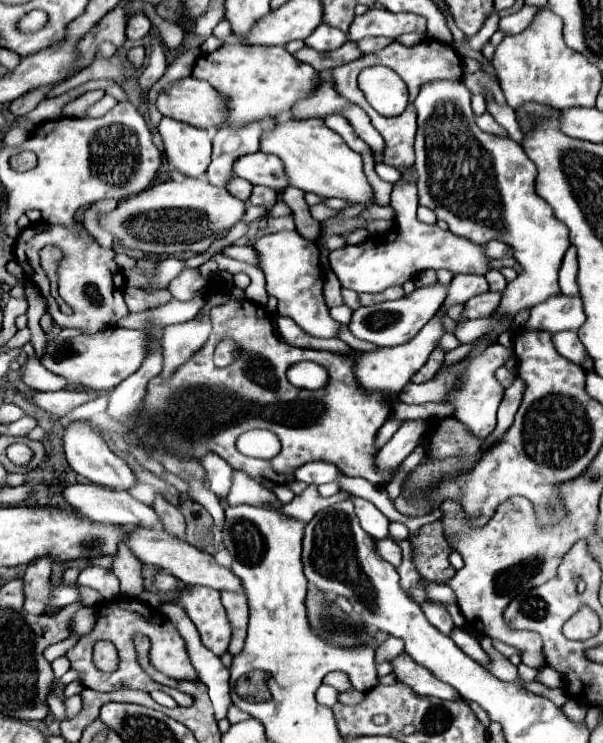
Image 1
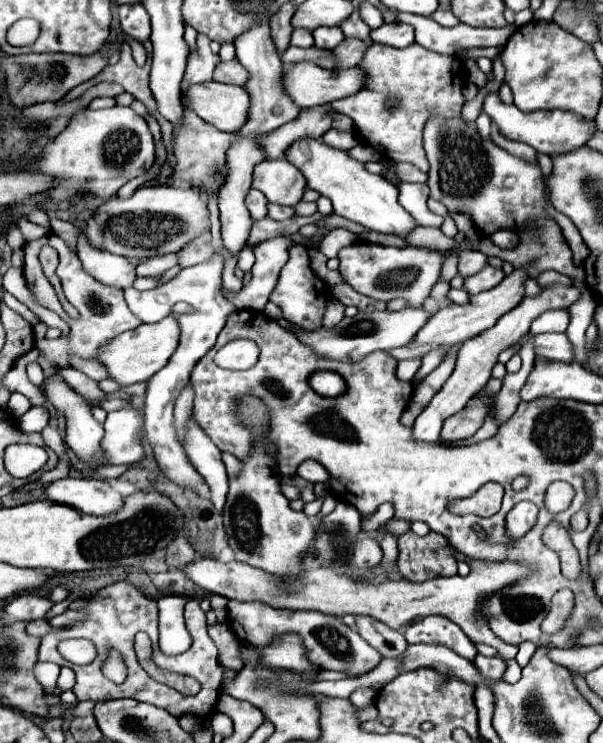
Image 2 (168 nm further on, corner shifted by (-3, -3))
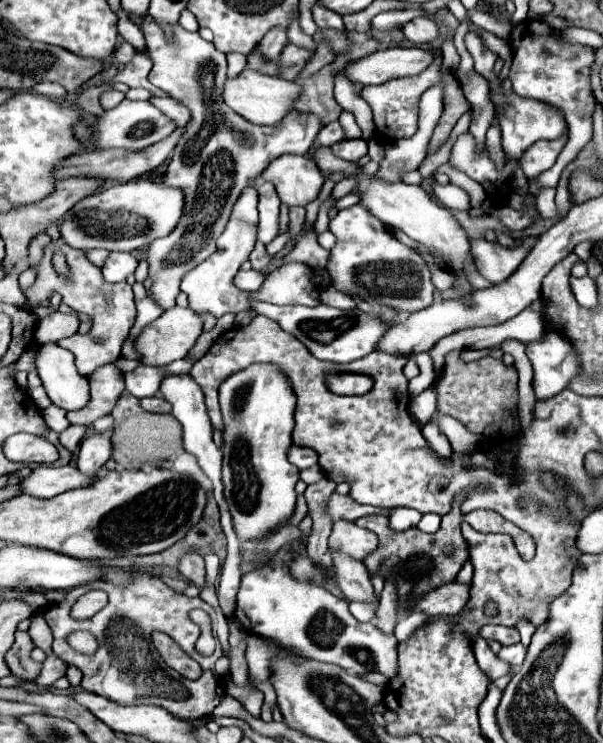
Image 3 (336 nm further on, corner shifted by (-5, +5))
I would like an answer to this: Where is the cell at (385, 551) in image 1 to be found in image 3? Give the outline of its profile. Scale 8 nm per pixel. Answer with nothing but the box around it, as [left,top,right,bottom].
[329,521,377,561]

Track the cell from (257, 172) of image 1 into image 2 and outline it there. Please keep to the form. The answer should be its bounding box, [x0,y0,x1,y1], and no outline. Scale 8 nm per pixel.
[253,159,307,205]

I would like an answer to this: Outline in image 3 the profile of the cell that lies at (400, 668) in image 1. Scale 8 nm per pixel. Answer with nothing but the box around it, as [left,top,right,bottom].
[333,553,377,603]

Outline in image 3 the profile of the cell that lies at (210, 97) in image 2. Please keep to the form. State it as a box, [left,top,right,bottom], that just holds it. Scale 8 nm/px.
[223,69,299,125]

